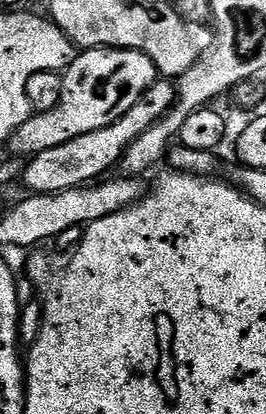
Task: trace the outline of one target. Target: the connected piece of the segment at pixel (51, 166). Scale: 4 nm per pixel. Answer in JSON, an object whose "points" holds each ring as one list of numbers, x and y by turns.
{"points":[[157,78,137,98,133,110,129,110,117,122,105,126,101,130,93,130,93,134,81,134,81,138,73,138,73,142,65,142,62,146,53,146,53,150,45,150,45,154,37,154,26,161,21,184,27,187,28,193,37,196,52,196,65,190,73,190,90,185,100,178,106,177,111,167,122,161,123,155,174,106,177,88,170,79]]}

